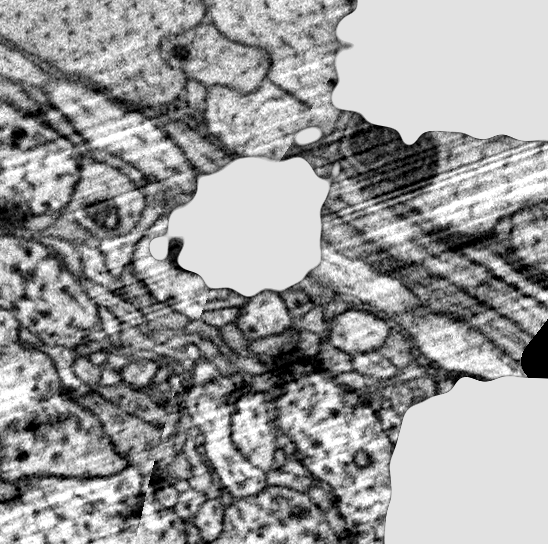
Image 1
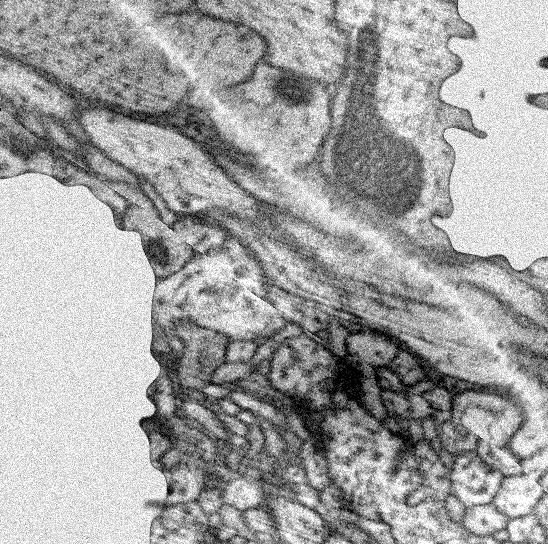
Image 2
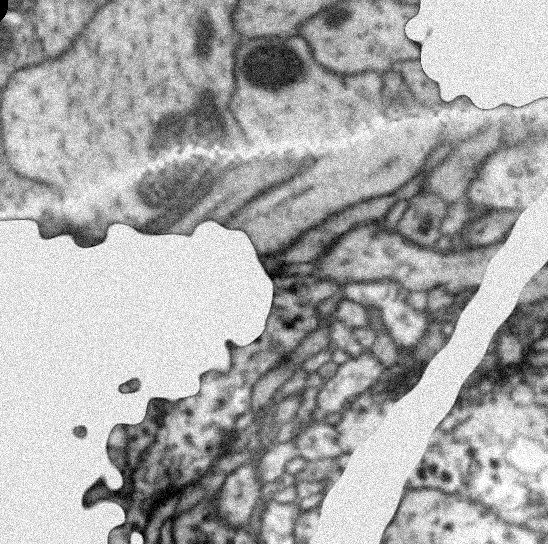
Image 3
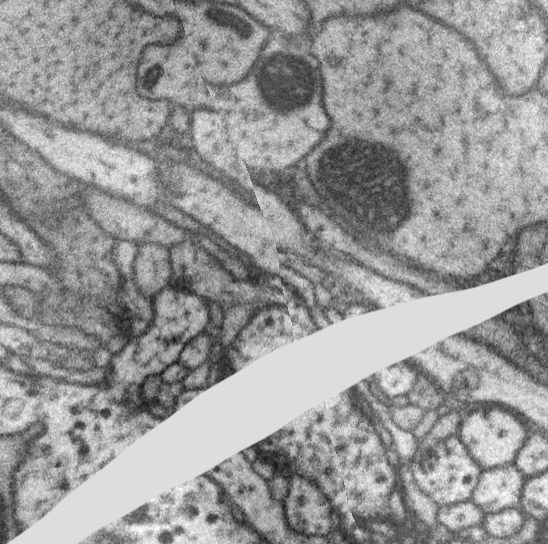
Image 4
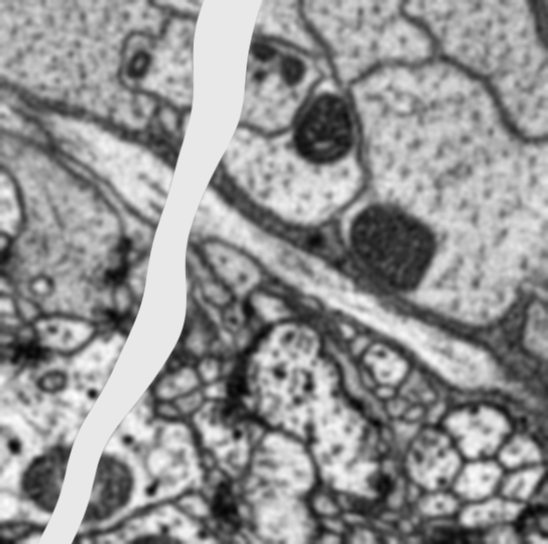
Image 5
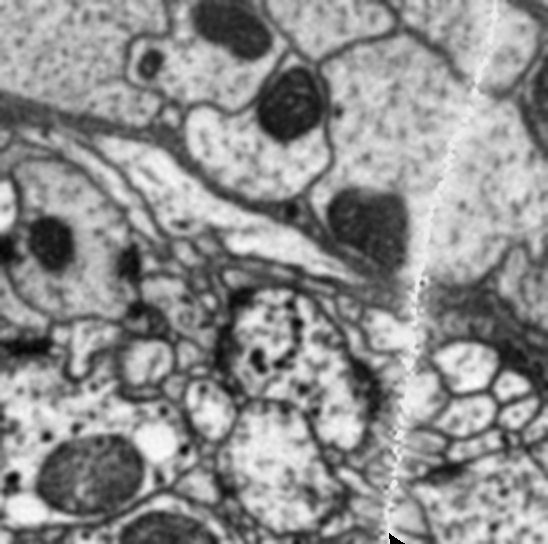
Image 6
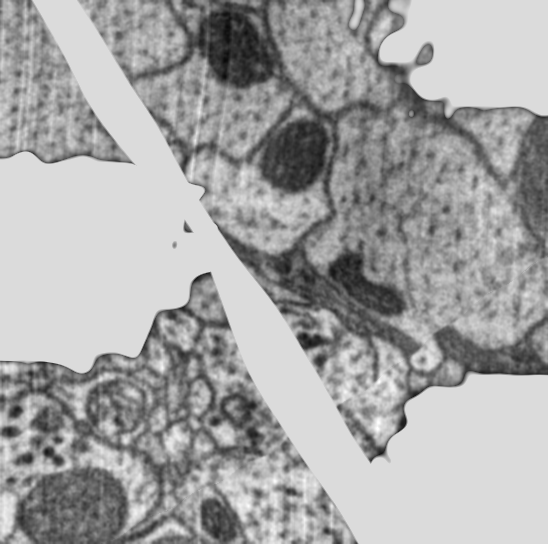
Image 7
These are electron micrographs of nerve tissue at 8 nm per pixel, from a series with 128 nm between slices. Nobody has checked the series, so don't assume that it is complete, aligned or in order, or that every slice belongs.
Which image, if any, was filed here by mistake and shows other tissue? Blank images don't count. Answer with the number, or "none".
none

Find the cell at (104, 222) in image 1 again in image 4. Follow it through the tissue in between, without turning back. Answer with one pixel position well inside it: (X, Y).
(154, 270)

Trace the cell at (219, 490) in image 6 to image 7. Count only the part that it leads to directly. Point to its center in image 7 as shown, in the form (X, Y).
(209, 513)

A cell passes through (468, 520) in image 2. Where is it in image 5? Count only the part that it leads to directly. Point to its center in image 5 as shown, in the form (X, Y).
(441, 504)

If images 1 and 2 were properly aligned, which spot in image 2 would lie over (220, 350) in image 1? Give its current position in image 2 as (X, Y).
(264, 403)

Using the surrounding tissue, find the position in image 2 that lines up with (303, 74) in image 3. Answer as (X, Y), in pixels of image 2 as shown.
(264, 96)

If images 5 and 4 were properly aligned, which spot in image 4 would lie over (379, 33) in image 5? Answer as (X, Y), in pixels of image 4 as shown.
(342, 0)

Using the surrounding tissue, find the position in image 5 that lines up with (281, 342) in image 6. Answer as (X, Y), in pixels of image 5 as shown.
(290, 374)

